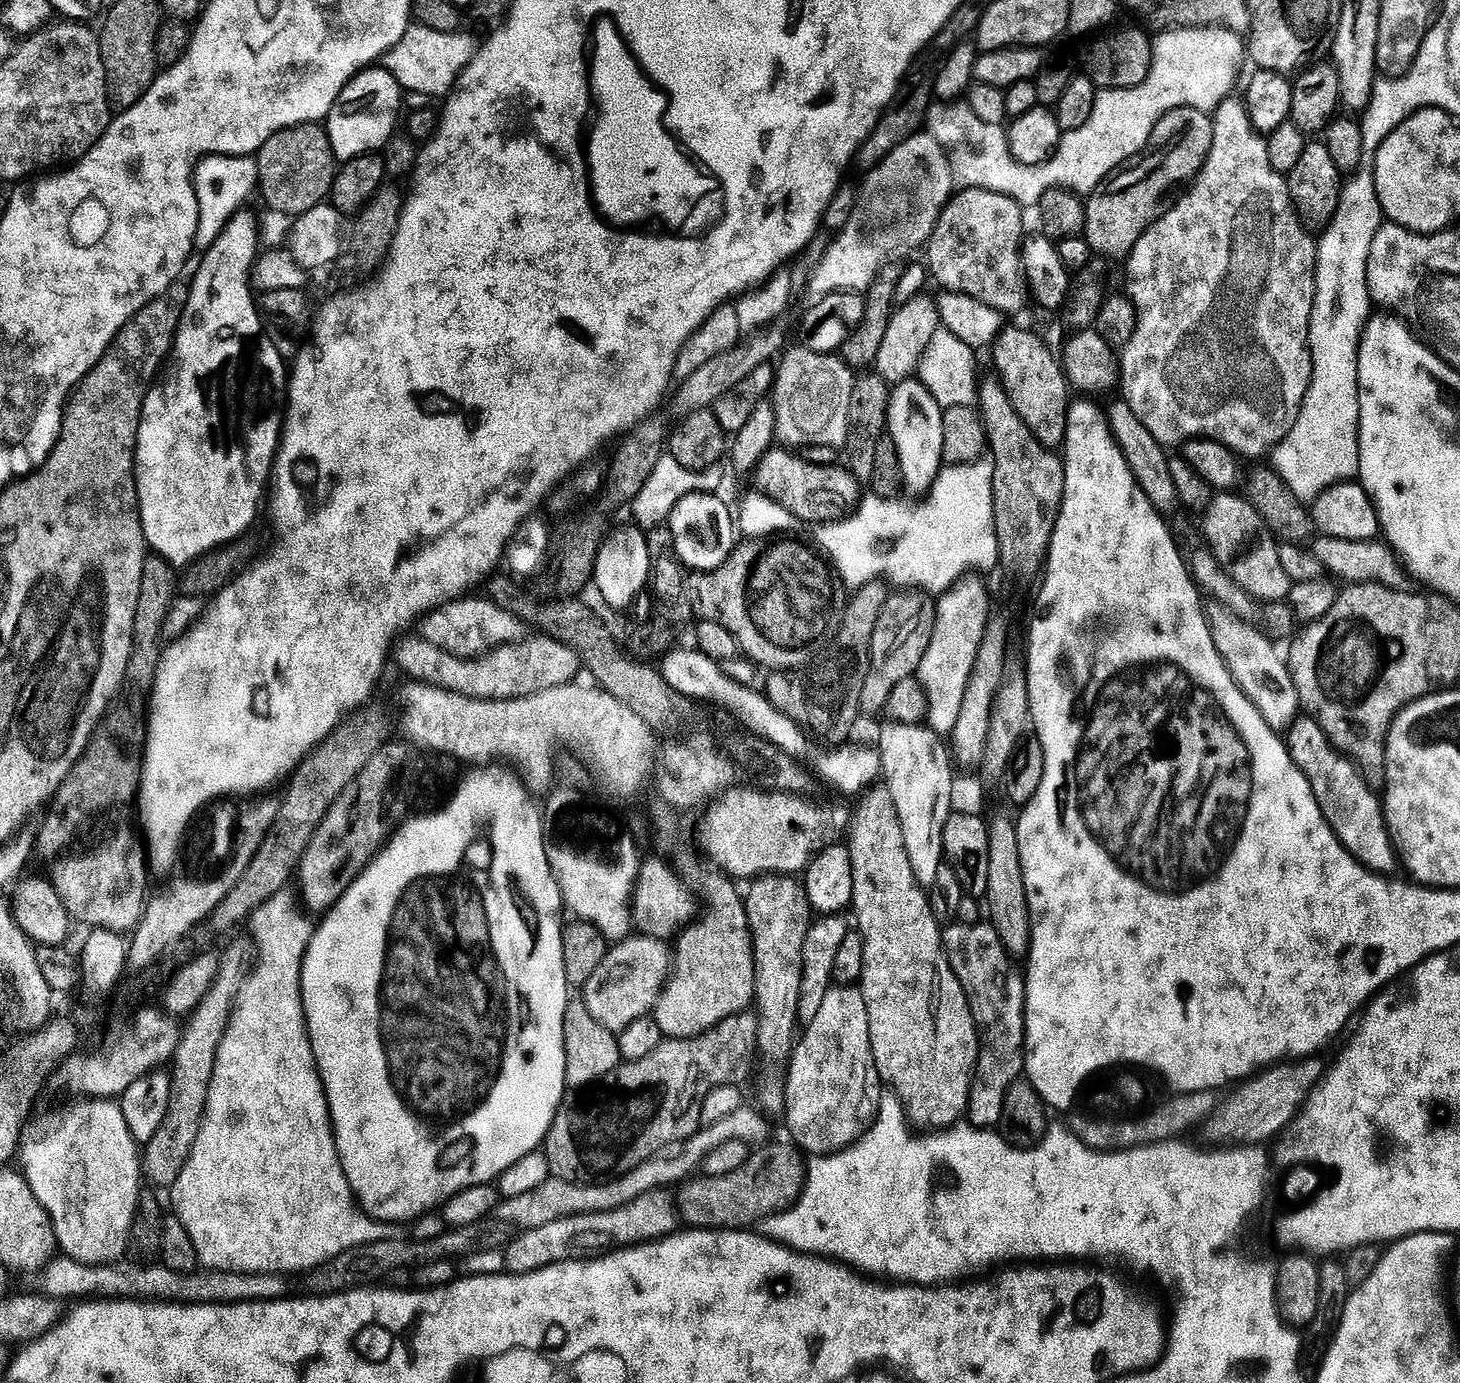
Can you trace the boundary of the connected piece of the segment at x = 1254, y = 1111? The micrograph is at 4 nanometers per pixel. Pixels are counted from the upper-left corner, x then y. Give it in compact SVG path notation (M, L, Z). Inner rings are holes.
M1304 1058L1299 1062L1288 1062L1283 1066L1273 1067L1257 1075L1251 1082L1245 1083L1232 1104L1232 1121L1228 1124L1228 1132L1236 1139L1233 1141L1264 1141L1267 1136L1278 1134L1286 1130L1286 1126L1295 1124L1301 1115L1300 1107L1307 1102L1308 1095L1315 1090L1316 1083L1324 1076L1324 1064L1316 1059Z

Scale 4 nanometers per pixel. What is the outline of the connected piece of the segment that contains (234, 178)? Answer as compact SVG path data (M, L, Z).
M205 157L200 162L194 179L200 210L195 247L199 251L205 252L217 242L229 220L247 205L245 203L254 190L257 191L260 181L259 161L253 157Z

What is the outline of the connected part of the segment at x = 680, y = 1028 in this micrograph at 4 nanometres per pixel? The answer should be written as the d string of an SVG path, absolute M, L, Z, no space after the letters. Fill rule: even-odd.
M714 906L702 910L687 928L675 937L674 955L671 957L671 975L668 977L654 1015L661 1035L667 1039L689 1040L701 1036L727 1017L747 1011L756 999L756 954L754 944L740 944L736 922L726 914L716 914Z

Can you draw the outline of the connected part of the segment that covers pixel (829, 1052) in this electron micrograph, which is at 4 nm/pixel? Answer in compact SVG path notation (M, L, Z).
M832 986L826 994L826 998L822 1002L822 1006L818 1010L818 1018L814 1018L807 1025L808 1033L803 1033L802 1039L792 1049L792 1059L788 1067L788 1098L786 1101L786 1121L788 1120L788 1128L792 1131L791 1139L805 1153L811 1154L813 1157L831 1156L833 1152L842 1152L845 1148L851 1148L873 1124L876 1123L880 1115L880 1104L884 1101L886 1095L886 1085L880 1078L880 1071L876 1065L874 1058L874 1046L872 1045L872 1019L868 1013L868 999L864 996L863 991L859 987L856 988L838 988Z

